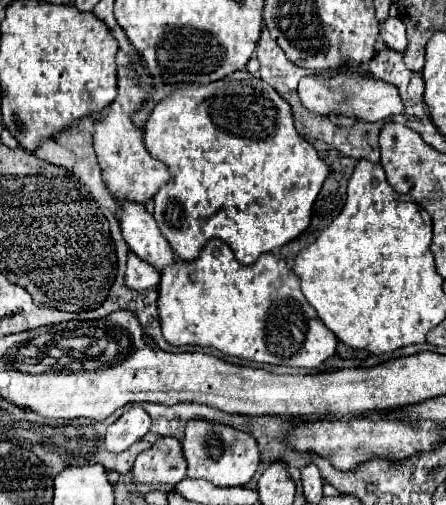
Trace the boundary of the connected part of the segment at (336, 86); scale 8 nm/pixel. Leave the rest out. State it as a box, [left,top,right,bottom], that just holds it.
[298,68,404,122]

